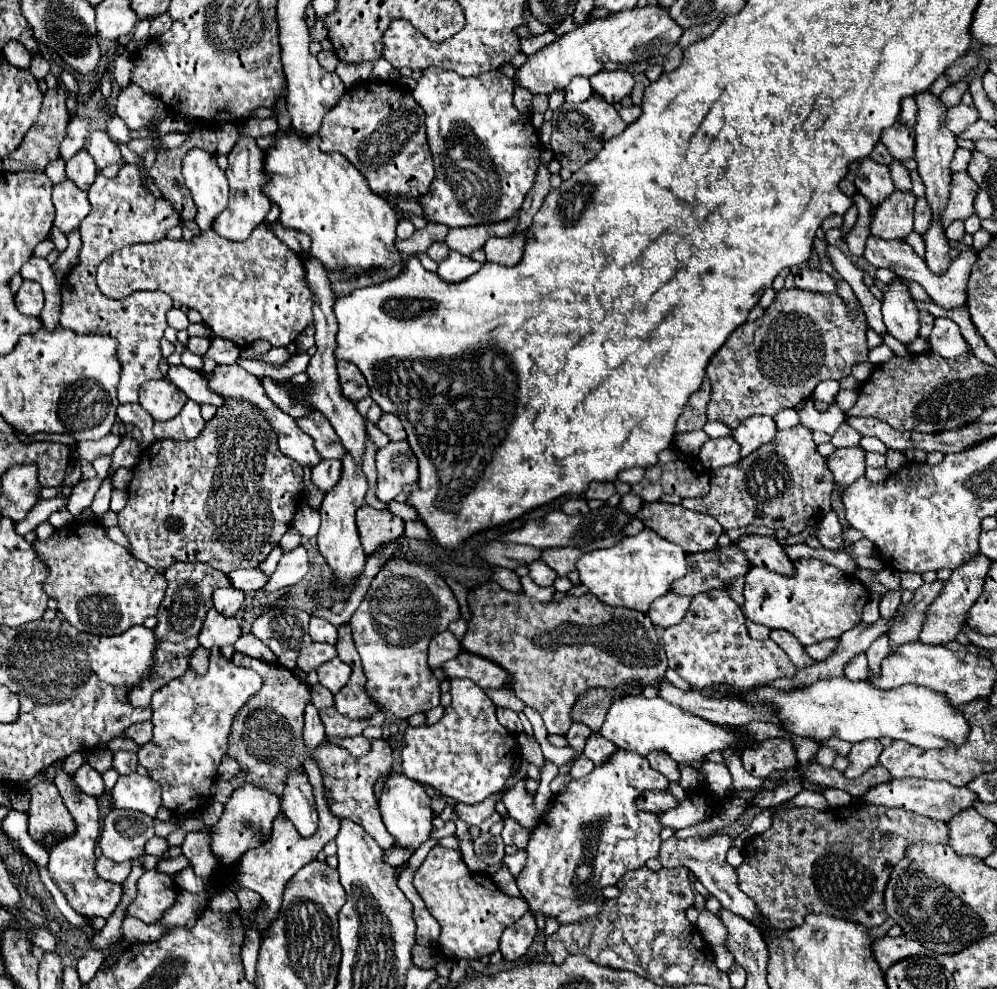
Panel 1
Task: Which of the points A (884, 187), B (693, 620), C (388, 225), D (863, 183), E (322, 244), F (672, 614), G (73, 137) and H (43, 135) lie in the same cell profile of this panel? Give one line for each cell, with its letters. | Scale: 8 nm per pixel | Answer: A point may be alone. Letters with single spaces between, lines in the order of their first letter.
A D
B
C E
F
G
H

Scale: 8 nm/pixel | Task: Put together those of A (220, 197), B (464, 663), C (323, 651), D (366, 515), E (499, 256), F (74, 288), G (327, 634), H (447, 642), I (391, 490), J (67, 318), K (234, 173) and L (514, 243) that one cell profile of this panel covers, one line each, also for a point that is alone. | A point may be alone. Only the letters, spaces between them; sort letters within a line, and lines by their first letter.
A
B
C
D
E L
F J
G
H
I
K

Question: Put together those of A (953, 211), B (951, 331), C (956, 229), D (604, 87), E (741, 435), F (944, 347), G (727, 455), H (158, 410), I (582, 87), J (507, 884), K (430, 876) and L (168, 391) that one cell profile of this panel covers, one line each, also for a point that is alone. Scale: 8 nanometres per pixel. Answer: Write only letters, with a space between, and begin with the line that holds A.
A
B F
C
D
E
G
H L
I
J
K

